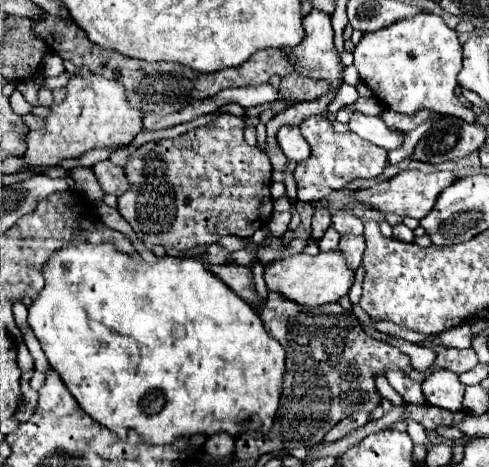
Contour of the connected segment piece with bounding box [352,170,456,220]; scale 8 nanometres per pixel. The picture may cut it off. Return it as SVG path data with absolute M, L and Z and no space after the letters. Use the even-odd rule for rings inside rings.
M406 170L406 172L398 172L394 178L390 178L388 182L380 182L362 190L356 190L356 194L352 196L352 200L356 204L364 204L366 208L374 208L382 214L398 214L398 216L410 216L420 220L422 216L426 216L438 194L448 188L452 182L456 180L454 172L432 172L432 174L422 174L418 170Z

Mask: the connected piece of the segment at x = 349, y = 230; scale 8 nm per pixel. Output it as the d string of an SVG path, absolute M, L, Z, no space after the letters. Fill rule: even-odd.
M340 210L336 216L332 216L332 226L338 230L340 236L360 236L364 232L362 222L356 216L346 214L344 210Z

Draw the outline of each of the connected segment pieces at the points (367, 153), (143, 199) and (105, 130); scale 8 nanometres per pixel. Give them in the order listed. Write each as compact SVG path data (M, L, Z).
M310 116L308 120L300 124L300 130L312 148L310 158L300 162L294 168L300 202L312 202L312 200L326 198L330 192L344 188L348 182L356 178L376 178L386 166L388 152L384 148L378 148L372 142L362 140L354 132L344 132L344 134L334 132L326 116Z
M222 112L206 126L200 126L176 138L144 144L130 156L124 172L130 180L130 190L118 198L118 212L128 220L138 240L148 250L162 246L166 252L186 252L196 246L214 244L228 234L250 238L256 230L268 224L272 214L272 164L264 150L246 144L244 118L232 116L228 112Z
M100 74L72 76L68 82L68 94L46 118L46 128L32 130L26 136L28 150L24 154L26 168L56 168L62 160L80 158L94 148L126 146L142 130L142 112L132 108L124 96L124 86L116 80L108 80Z

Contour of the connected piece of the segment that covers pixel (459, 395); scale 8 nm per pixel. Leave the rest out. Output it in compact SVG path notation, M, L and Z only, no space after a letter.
M446 370L432 372L422 382L422 392L430 406L450 410L450 412L462 410L464 384L460 384L460 380L454 372L446 372Z

